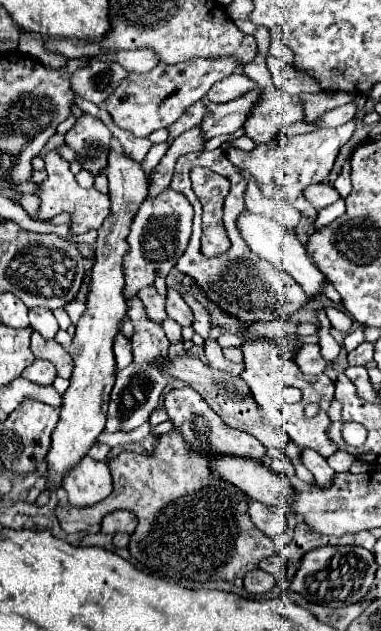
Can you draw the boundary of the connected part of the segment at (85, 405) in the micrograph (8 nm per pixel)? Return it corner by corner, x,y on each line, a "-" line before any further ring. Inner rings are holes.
111,151
109,165
107,165
107,179
109,179
109,199
111,199
111,213
97,229
97,245
93,255
91,267
91,281
87,293
87,309
77,323
77,331
69,353
75,361
75,369
71,375
71,385
63,395
61,417
51,435
53,443
47,453
49,465
49,479
61,485
63,475
87,455
87,449
97,441
97,435
105,429
105,415
109,407
109,395
115,383
115,355
113,355
113,341
125,321
127,307
123,299
125,275
123,275
123,257
129,251
127,235
137,215
137,209
147,199
147,185
149,179
141,165
135,161
127,161
123,153

